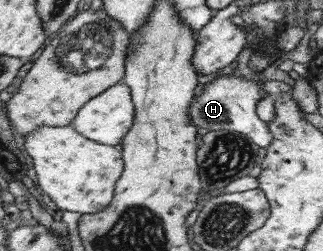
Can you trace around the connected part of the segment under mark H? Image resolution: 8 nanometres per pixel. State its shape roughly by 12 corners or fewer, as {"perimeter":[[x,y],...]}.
{"perimeter":[[213,76],[188,106],[201,132],[232,131],[267,148],[271,133],[255,115],[281,81]]}

